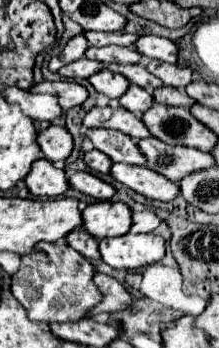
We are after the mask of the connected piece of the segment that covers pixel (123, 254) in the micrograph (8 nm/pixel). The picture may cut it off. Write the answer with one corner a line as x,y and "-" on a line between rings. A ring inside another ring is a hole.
125,233
99,243
101,257
113,269
139,269
153,265
165,255
165,241
159,235

